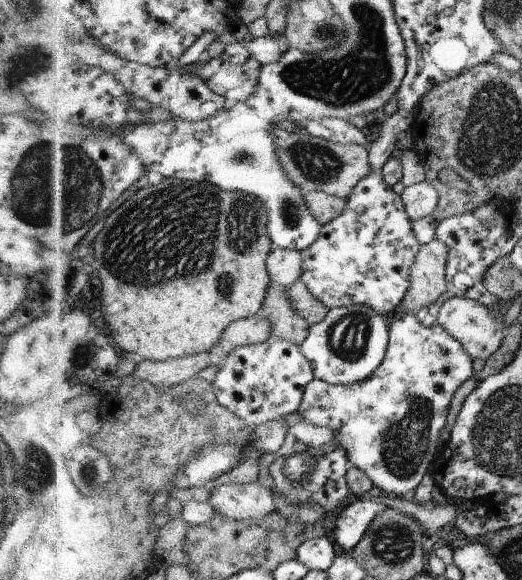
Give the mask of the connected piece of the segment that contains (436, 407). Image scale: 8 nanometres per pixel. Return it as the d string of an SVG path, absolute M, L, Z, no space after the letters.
M404 314L392 315L389 323L390 345L386 358L367 379L359 383L333 385L314 378L306 385L298 412L314 430L324 425L332 427L335 443L339 444L334 448L346 450L350 465L363 470L382 492L401 497L410 490L416 490L424 478L438 448L440 430L448 418L448 400L452 400L460 384L472 376L472 358L464 344L439 324L428 328L416 316Z

